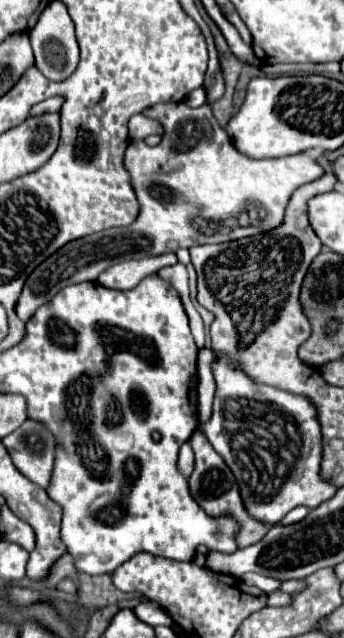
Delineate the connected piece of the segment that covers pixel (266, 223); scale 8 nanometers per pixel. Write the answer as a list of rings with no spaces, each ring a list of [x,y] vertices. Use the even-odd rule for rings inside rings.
[[[184,101],[158,103],[142,113],[148,117],[162,117],[166,135],[156,147],[130,143],[126,149],[124,163],[140,201],[138,219],[128,227],[108,229],[72,241],[48,257],[46,263],[38,265],[26,279],[16,305],[16,313],[22,321],[28,321],[36,309],[48,303],[60,289],[82,281],[96,281],[98,275],[114,263],[176,253],[182,247],[190,249],[194,245],[236,241],[272,231],[284,221],[284,209],[292,193],[300,185],[324,175],[322,165],[306,153],[262,161],[242,155],[232,145],[226,129],[214,119],[208,103],[198,109],[188,107]],[[254,203],[266,213],[258,217],[258,225],[250,215]],[[242,213],[248,213],[250,223],[238,223]]]

